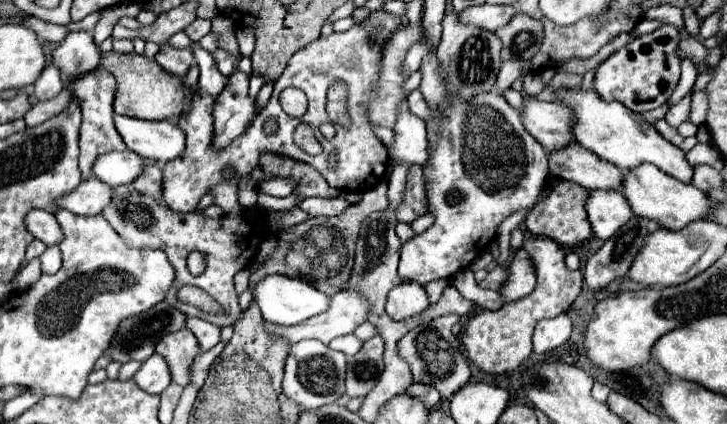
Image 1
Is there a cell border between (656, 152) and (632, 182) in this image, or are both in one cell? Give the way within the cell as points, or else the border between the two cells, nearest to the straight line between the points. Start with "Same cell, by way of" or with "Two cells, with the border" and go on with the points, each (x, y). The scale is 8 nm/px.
Two cells, with the border (624, 174), (627, 174), (629, 169), (634, 169), (636, 166), (653, 164), (661, 171), (671, 175), (671, 177), (683, 183), (692, 184)

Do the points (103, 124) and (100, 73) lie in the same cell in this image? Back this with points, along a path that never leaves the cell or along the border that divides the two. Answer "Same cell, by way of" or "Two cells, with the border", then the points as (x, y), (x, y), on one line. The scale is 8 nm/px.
Same cell, by way of (104, 99)

